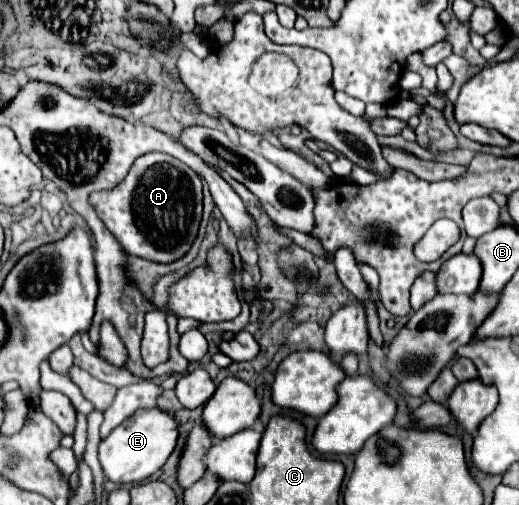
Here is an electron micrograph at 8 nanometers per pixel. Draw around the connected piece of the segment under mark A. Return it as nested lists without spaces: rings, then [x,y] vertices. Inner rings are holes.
[[[157,152],[139,156],[127,178],[115,188],[89,196],[99,220],[123,250],[133,250],[133,254],[157,262],[177,260],[191,248],[201,220],[201,200],[201,178],[197,172],[181,160]]]

